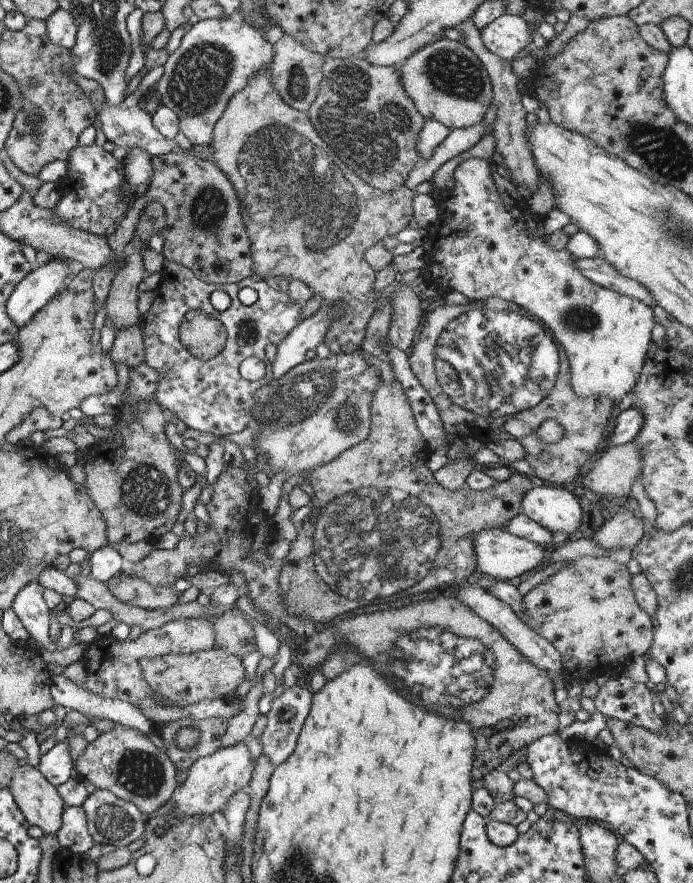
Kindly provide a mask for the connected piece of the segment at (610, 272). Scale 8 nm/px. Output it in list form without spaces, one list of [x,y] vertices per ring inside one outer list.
[[[601,257],[577,259],[574,266],[585,279],[602,288],[636,299],[649,308],[657,305],[653,296],[641,284],[619,274],[611,264]]]

